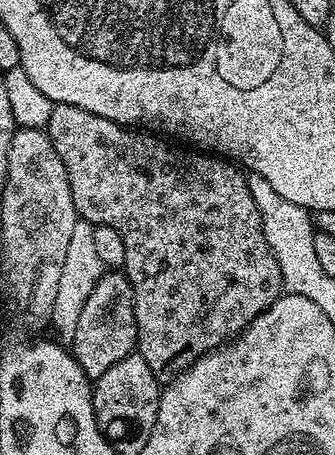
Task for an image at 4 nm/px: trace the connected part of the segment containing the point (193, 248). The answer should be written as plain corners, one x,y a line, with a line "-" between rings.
56,104
52,107
52,115
46,127
54,150
66,164
66,174
70,176
70,188
74,196
74,208
83,221
98,226
115,228
122,236
122,244
126,244
126,260
122,273
130,280
134,300
134,316
136,317
136,350
150,364
150,372
162,384
176,378
183,370
189,370
203,354
209,354
224,343
232,341
242,333
284,290
282,272
278,268
278,260
274,260
274,252
270,252
270,244
266,244
266,236
262,232
262,220
258,212
258,204
254,204
254,196
250,196
250,184
245,171
239,165
201,152
196,148
185,148
173,144
152,132
140,128
121,126
114,120
106,120
106,116
94,116
94,112
86,112
82,108
74,108
70,104

